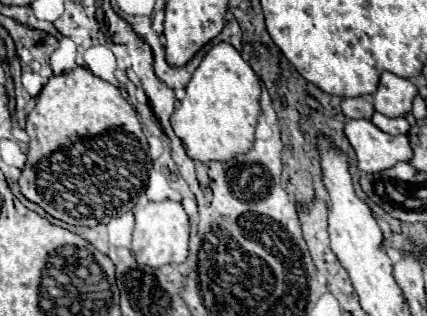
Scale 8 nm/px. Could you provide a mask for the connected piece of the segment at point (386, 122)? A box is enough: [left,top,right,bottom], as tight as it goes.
[370,113,410,135]

